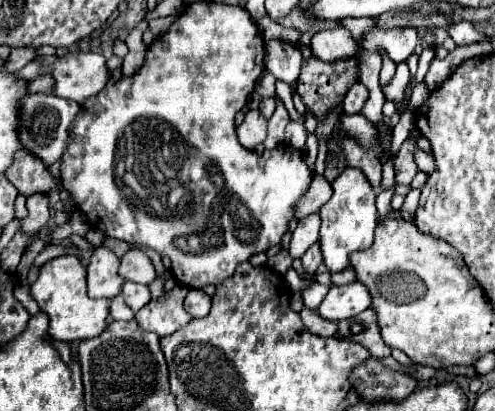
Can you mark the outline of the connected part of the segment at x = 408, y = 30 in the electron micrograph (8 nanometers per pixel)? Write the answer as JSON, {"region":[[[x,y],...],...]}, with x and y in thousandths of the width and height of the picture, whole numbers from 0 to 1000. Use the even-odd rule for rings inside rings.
{"region":[[[752,66],[731,85],[727,114],[739,124],[780,119],[796,153],[812,153],[836,129],[840,105],[844,105],[844,80],[832,66],[796,66],[796,71]]]}

